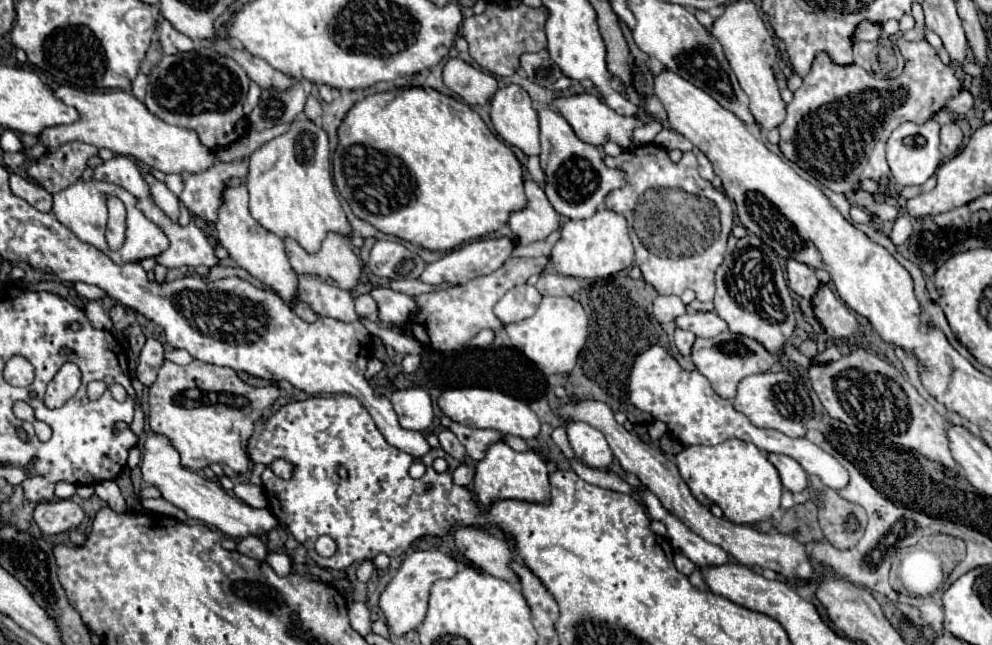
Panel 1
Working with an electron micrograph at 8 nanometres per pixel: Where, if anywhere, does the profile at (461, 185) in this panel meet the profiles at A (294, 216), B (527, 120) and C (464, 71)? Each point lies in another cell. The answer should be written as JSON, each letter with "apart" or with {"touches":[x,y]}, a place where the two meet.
{"A":{"touches":[332,178]},"B":{"touches":[501,139]},"C":{"touches":[466,102]}}

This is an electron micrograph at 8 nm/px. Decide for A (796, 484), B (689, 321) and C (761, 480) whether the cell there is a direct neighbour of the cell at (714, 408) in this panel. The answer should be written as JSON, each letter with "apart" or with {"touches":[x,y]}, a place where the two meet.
{"A":{"touches":[790,457]},"B":"apart","C":{"touches":[749,442]}}

